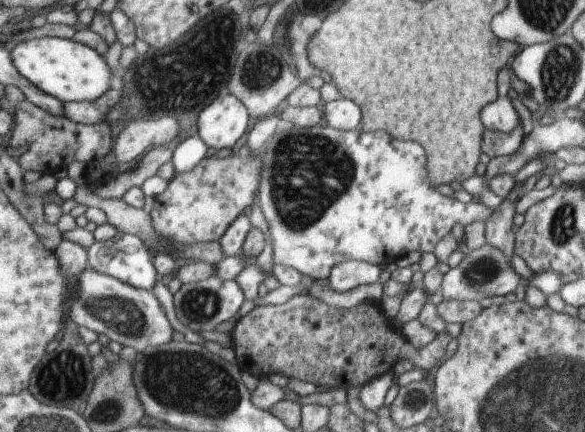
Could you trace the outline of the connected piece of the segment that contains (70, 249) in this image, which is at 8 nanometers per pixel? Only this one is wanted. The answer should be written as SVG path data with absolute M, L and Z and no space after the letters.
M62 239L53 253L59 263L61 273L65 279L74 283L77 275L89 266L87 248L69 239Z

